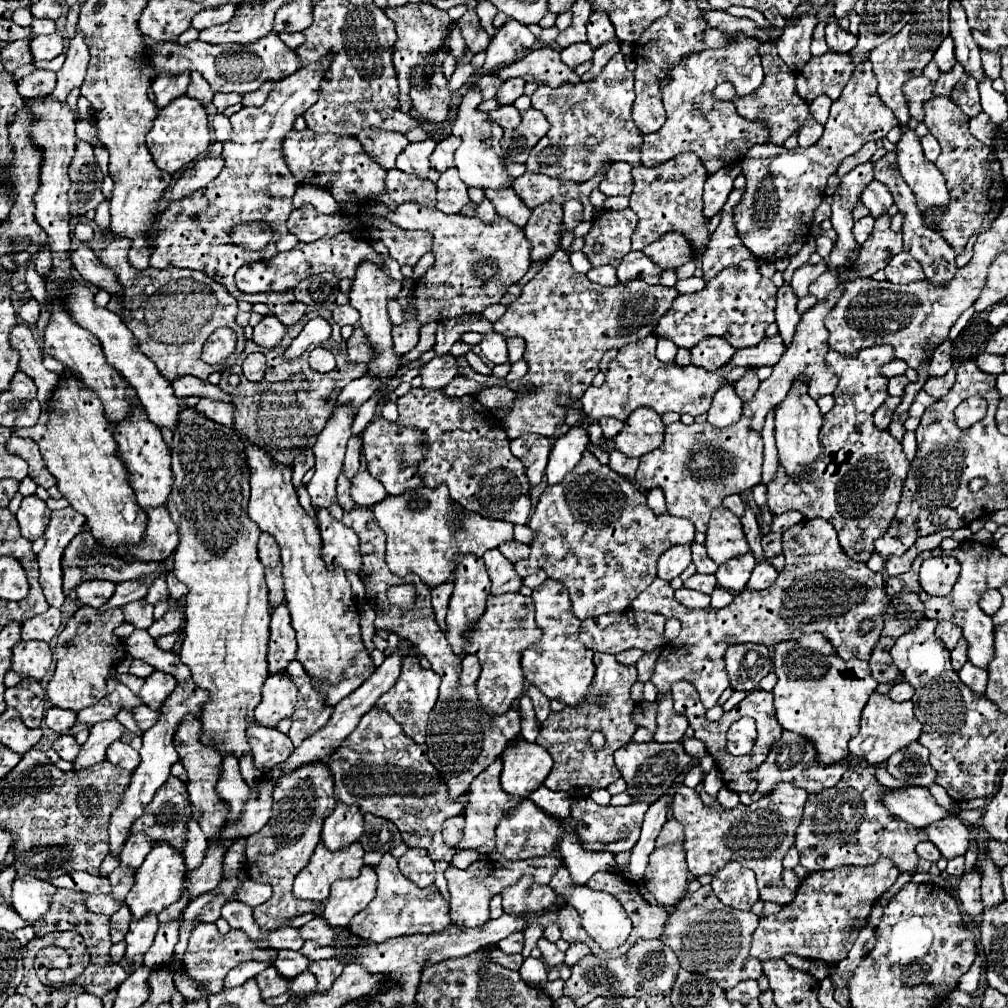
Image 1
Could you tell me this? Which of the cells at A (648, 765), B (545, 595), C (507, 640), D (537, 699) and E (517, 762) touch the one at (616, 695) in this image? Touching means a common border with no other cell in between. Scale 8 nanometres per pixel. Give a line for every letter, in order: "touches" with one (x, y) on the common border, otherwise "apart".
A: touches (614, 759)
B: touches (590, 687)
C: apart
D: touches (546, 717)
E: touches (549, 755)

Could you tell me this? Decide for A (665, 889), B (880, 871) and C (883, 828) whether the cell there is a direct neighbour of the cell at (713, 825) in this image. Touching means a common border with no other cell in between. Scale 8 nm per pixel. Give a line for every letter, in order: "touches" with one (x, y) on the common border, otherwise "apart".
A: touches (686, 860)
B: touches (791, 900)
C: touches (800, 820)

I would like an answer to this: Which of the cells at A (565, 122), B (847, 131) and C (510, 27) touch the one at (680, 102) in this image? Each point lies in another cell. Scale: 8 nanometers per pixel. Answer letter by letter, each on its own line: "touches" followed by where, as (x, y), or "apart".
A: touches (639, 148)
B: touches (751, 147)
C: apart

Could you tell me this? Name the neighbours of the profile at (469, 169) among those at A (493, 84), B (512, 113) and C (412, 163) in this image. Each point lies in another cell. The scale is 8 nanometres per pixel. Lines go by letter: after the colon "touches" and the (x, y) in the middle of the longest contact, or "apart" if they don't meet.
A: touches (480, 90)
B: touches (496, 122)
C: apart

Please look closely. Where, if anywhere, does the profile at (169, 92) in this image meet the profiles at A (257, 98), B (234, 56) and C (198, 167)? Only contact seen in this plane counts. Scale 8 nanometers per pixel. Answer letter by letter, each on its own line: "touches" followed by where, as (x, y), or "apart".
A: apart
B: touches (172, 74)
C: apart

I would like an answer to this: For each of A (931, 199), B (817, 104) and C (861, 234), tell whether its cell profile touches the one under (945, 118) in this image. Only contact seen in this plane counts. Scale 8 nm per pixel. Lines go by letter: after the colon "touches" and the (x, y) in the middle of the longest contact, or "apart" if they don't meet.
A: touches (946, 183)
B: apart
C: apart

